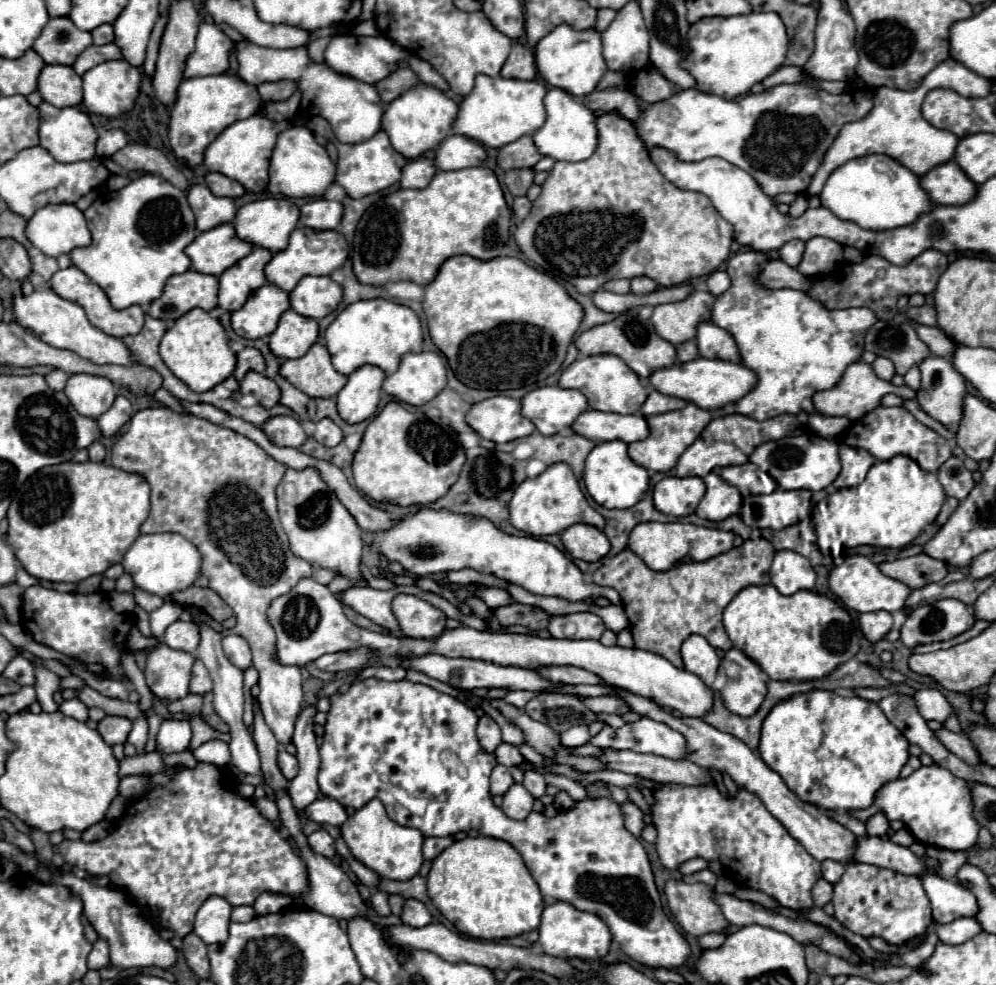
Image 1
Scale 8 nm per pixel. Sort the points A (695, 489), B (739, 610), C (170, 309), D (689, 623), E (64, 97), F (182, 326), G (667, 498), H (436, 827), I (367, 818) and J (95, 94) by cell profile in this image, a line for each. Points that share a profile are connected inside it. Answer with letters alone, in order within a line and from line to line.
A G
B
C
D
E
F
H
I
J

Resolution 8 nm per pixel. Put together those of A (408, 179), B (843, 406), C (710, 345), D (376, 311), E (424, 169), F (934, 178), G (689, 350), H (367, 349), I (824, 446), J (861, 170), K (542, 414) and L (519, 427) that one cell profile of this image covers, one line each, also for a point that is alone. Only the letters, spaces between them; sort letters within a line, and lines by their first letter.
A E
B
C
D H
F
G
I
J
K
L

